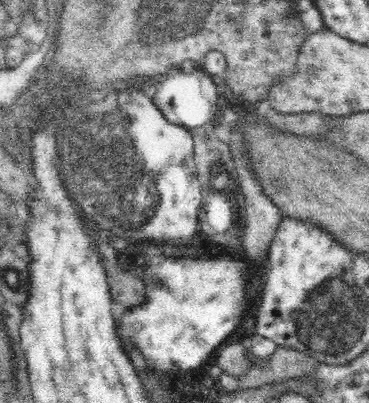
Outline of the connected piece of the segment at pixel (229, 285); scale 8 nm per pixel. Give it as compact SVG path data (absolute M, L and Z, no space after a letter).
M230 255L212 258L184 258L174 256L159 265L144 266L142 280L144 281L146 302L140 306L130 307L123 314L121 322L116 322L116 330L127 355L138 351L146 360L147 374L176 375L192 368L198 368L205 363L215 348L224 344L226 338L232 335L242 314L248 306L248 288L250 286L250 266L244 261L244 256L234 258Z

